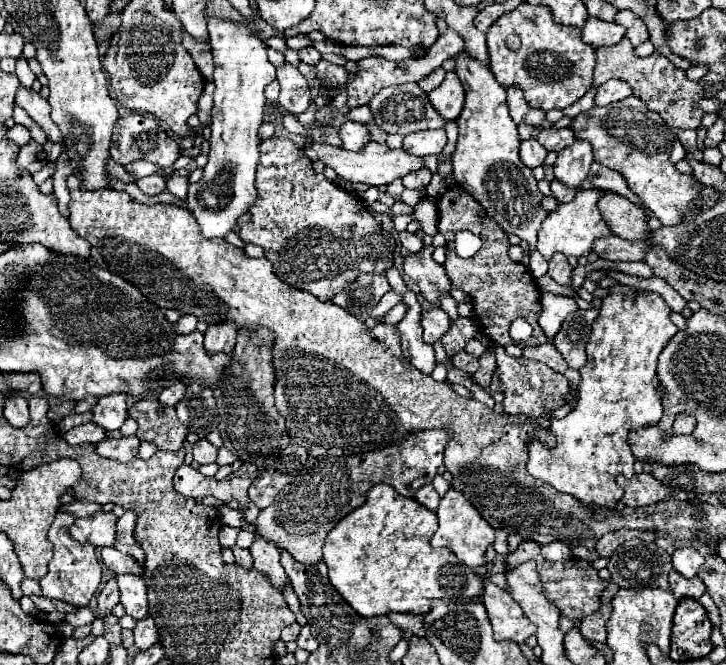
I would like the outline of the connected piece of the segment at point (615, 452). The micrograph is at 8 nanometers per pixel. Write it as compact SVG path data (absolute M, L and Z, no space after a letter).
M614 286L610 288L612 294L602 300L602 308L598 318L592 324L590 342L586 344L588 362L580 368L580 388L578 388L578 402L564 418L552 418L550 430L556 434L556 448L546 450L538 440L530 444L530 460L528 472L542 482L554 486L558 492L570 492L580 502L590 506L606 506L614 508L614 504L622 498L622 490L616 484L616 476L634 476L634 462L636 456L632 454L630 432L646 426L658 424L662 416L662 402L656 394L654 380L656 380L656 360L668 340L678 332L678 328L670 320L670 308L666 302L654 292L636 292L628 286Z

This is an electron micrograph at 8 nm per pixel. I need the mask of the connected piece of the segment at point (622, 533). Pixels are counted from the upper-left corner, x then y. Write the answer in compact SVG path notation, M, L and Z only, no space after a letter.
M622 528L622 530L616 530L616 532L604 534L604 536L598 540L596 550L598 550L598 554L600 554L600 556L610 558L610 556L614 554L616 546L620 546L620 544L622 544L624 540L628 540L628 538L642 538L642 540L652 542L652 540L656 540L656 534L654 534L654 532L650 532L650 530L640 532L640 530L626 530L626 528Z

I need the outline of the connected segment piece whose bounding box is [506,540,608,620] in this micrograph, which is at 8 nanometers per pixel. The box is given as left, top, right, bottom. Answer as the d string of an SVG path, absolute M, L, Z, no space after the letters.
M528 540L528 542L522 542L516 552L508 554L506 566L516 568L516 566L520 566L524 562L530 562L530 560L536 562L538 576L542 580L544 592L550 596L550 600L554 600L554 604L558 604L562 616L572 618L572 620L582 620L582 618L590 616L592 612L596 612L600 608L600 594L604 592L604 588L608 586L608 582L600 580L598 570L592 566L592 562L582 560L582 558L570 558L566 562L556 562L556 564L548 562L540 554L540 544Z

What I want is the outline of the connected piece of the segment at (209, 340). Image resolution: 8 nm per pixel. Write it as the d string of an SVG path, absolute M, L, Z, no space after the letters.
M232 322L208 326L208 330L204 332L204 348L210 356L218 352L234 356L234 344L236 344L236 326Z

